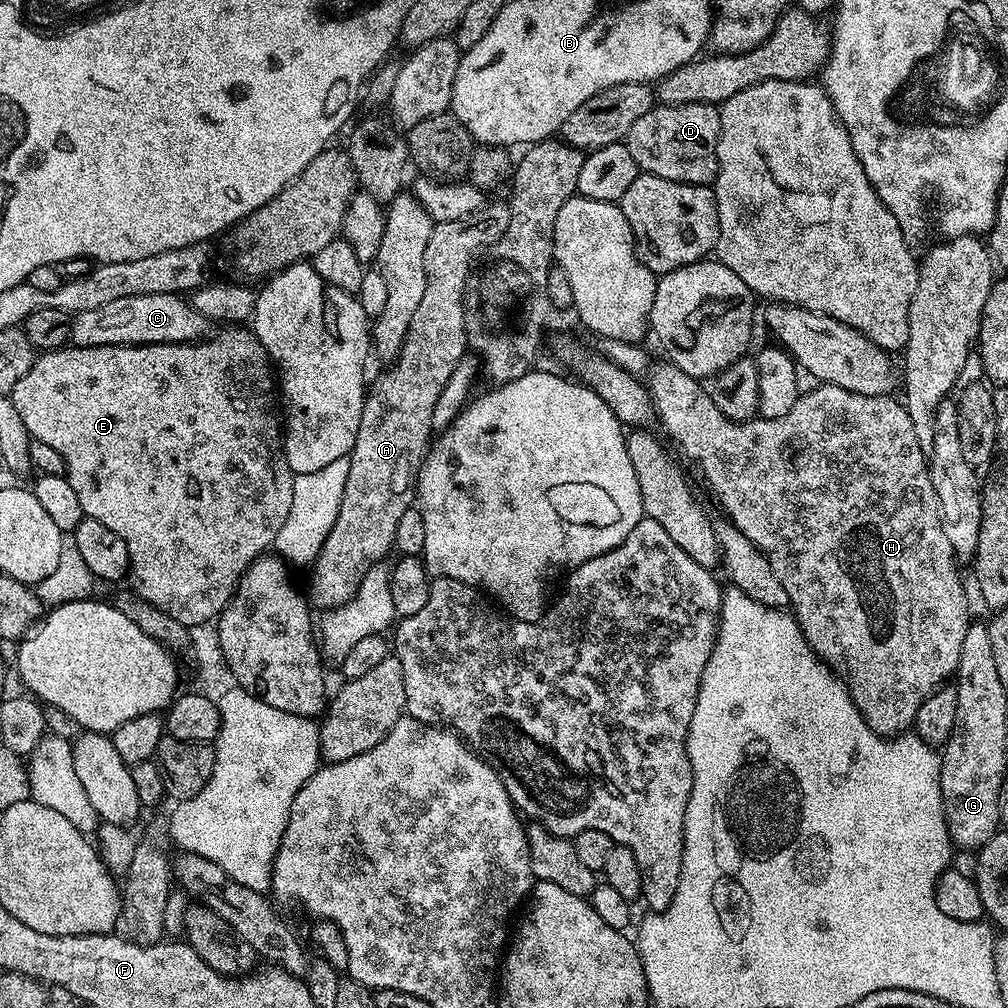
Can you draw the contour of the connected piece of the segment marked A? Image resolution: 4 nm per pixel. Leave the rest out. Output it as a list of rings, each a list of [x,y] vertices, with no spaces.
[[[488,202],[472,213],[464,226],[468,228],[461,232],[456,232],[457,222],[442,222],[433,227],[430,242],[426,242],[426,291],[422,293],[422,302],[418,310],[414,310],[414,319],[410,321],[410,330],[398,363],[373,388],[371,385],[370,394],[364,397],[362,422],[358,422],[358,434],[350,453],[350,475],[346,477],[346,490],[342,490],[342,506],[338,506],[338,518],[330,534],[326,534],[322,550],[310,565],[312,581],[308,584],[307,595],[317,609],[335,609],[350,603],[363,586],[367,572],[377,567],[388,551],[393,551],[394,530],[398,527],[402,514],[406,514],[406,510],[413,507],[414,497],[417,495],[416,480],[420,476],[420,467],[424,464],[434,436],[431,430],[434,405],[446,387],[446,382],[450,382],[450,374],[454,374],[458,362],[465,359],[469,351],[468,339],[464,333],[464,286],[470,275],[468,259],[479,248],[491,249],[510,226],[511,217],[512,210],[507,203]]]

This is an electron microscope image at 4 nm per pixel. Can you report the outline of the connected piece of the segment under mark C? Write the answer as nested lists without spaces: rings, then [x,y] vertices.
[[[175,292],[170,294],[134,294],[130,298],[118,298],[97,306],[94,310],[82,310],[70,320],[70,340],[77,348],[97,348],[111,344],[190,344],[207,335],[210,328],[205,316],[198,314],[191,303]]]

